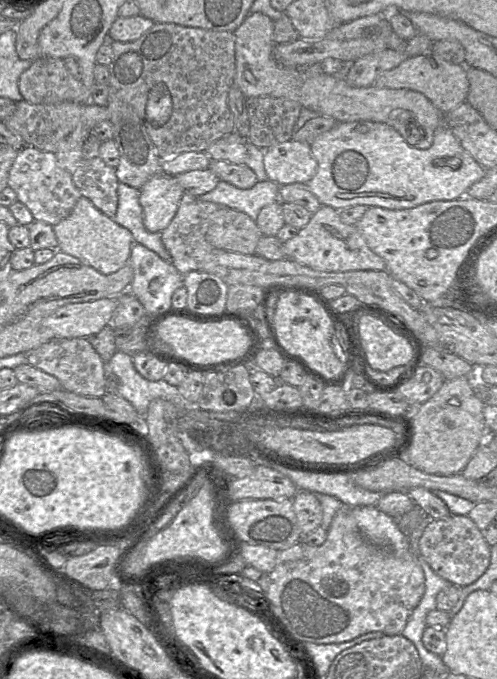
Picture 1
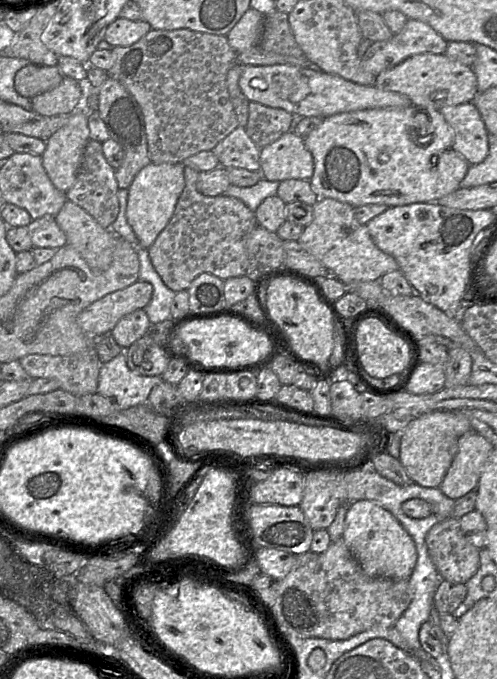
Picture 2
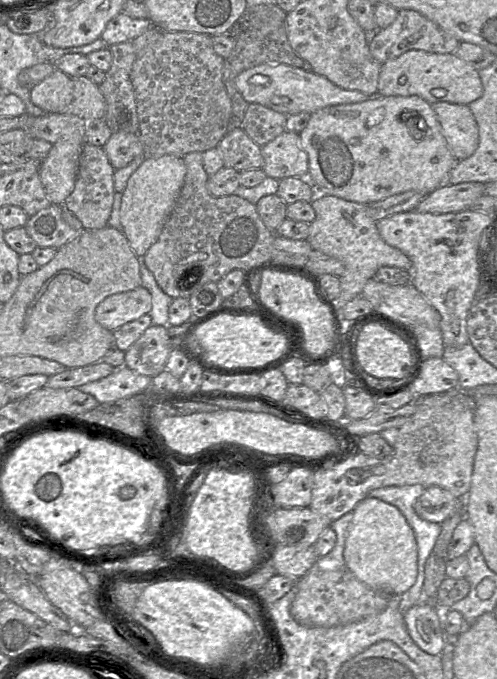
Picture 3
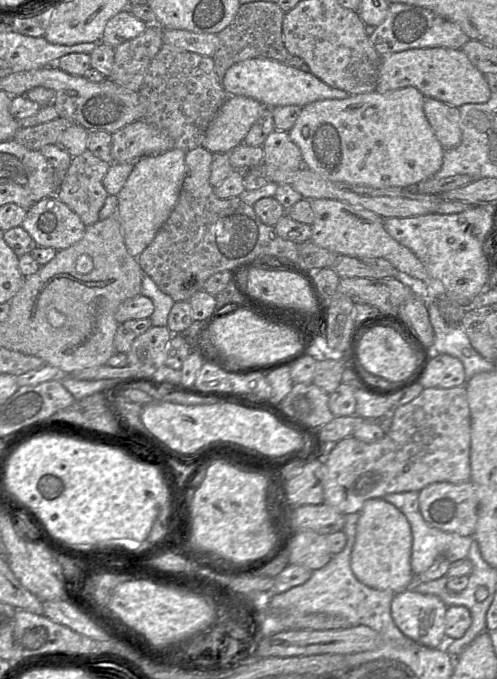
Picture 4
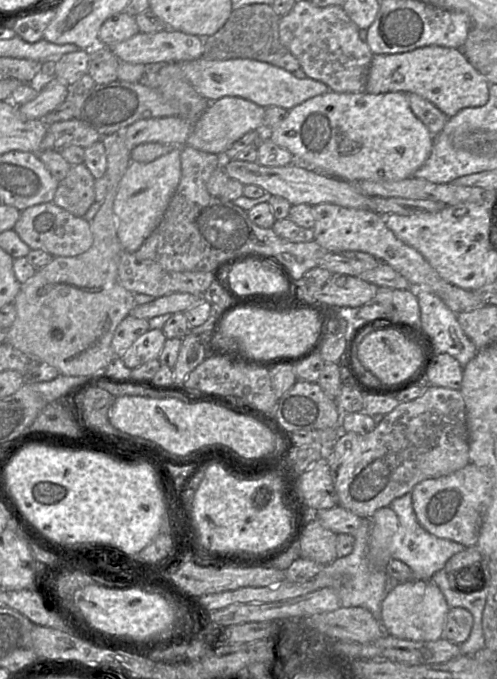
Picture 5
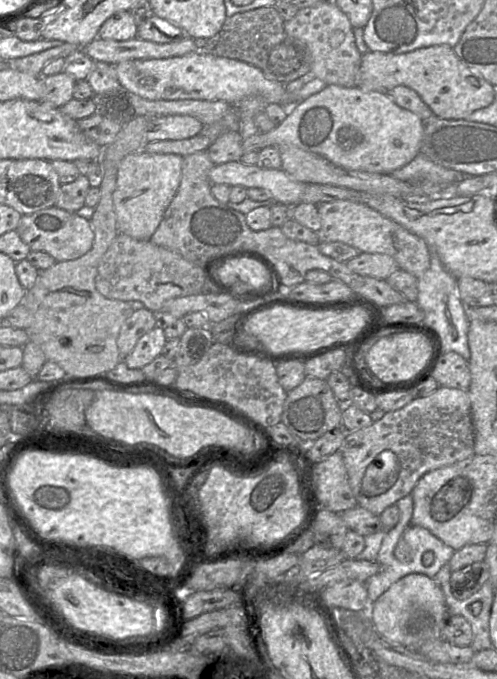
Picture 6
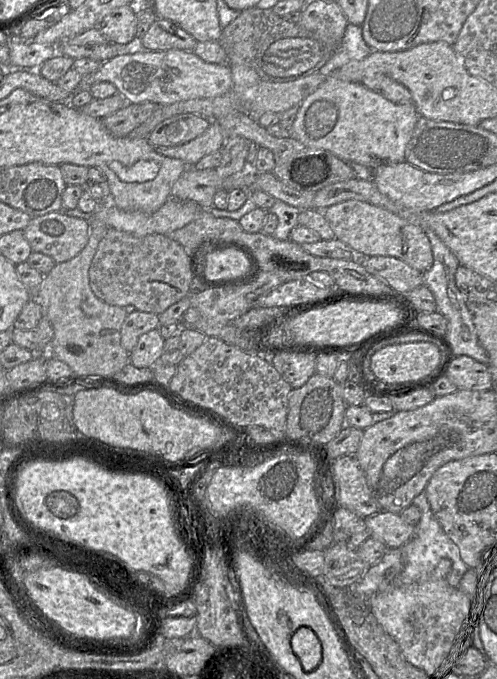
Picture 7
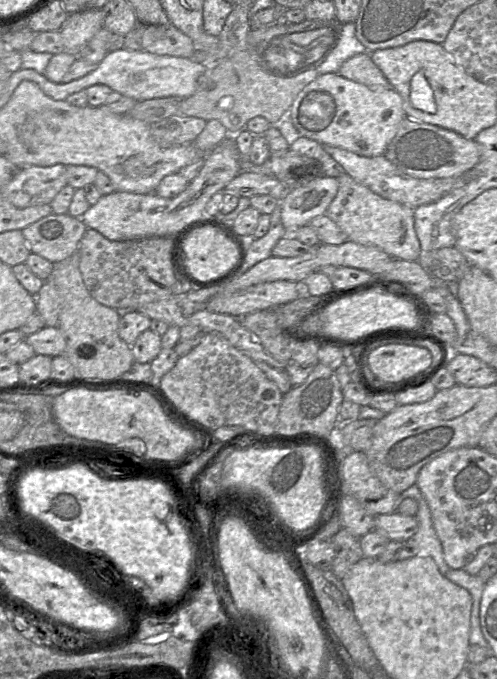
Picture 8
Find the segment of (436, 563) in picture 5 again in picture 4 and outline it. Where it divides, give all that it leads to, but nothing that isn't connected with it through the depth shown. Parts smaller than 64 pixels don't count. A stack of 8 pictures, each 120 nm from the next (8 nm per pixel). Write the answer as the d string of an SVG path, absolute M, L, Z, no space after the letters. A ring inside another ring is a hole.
M419 491L396 492L382 497L385 501L399 509L410 524L412 534L410 563L414 576L426 571L439 555L445 555L450 563L467 558L470 546L474 540L474 537L445 532L428 524L421 515L418 497Z

